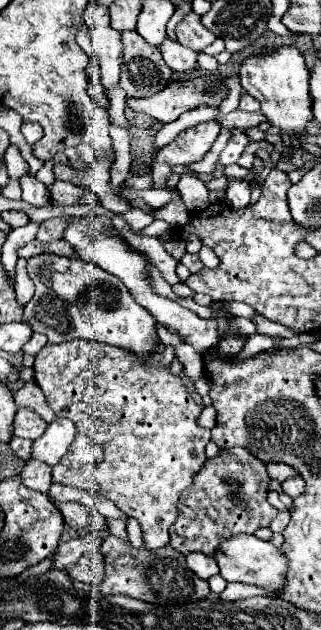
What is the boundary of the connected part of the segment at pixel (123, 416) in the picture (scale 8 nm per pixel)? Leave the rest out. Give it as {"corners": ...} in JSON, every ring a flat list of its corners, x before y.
{"corners":[[71,340,61,344,45,344,35,356,35,382,43,390,49,408,57,418,69,418,77,426,77,434,69,452,53,466,53,482,83,488,91,494,109,498,127,516,139,520,147,550,157,550,169,544,169,526,177,518,177,500,193,476,205,464,205,446,209,430,197,424,201,414,199,404,187,392,181,376,173,376,167,366,145,368,145,356,137,356,125,348,91,342]]}

